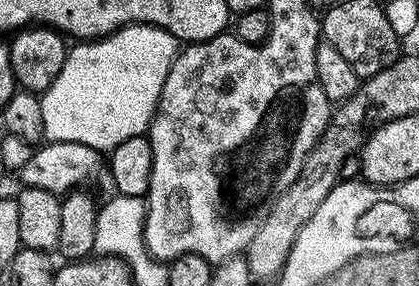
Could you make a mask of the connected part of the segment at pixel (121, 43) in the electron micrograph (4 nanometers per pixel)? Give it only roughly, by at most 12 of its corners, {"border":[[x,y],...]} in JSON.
{"border":[[158,25],[70,46],[50,141],[144,136],[178,55]]}

